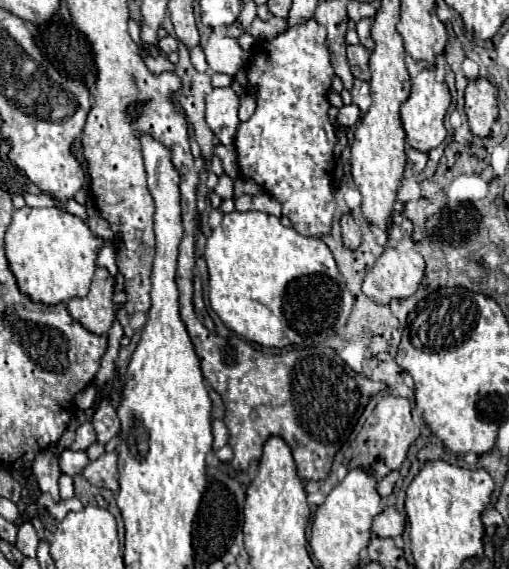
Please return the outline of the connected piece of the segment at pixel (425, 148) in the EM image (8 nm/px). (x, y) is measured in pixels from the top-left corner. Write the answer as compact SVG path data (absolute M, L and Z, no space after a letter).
M423 69L421 73L417 73L411 79L411 95L409 99L401 105L401 121L403 121L403 129L405 129L405 139L407 143L421 151L421 153L429 153L431 149L439 147L445 139L445 127L443 127L443 117L449 109L451 103L451 95L445 83L439 83L435 79L435 71L433 69Z

